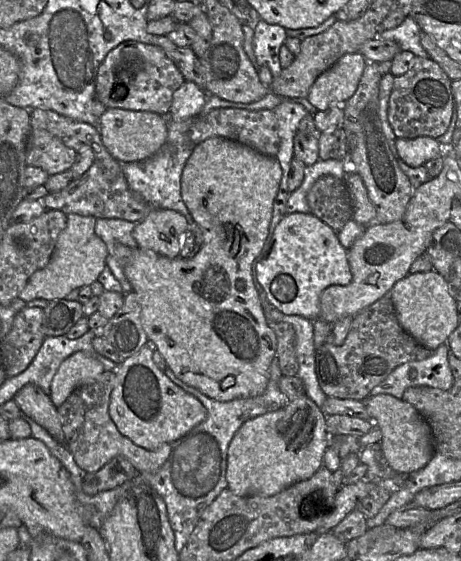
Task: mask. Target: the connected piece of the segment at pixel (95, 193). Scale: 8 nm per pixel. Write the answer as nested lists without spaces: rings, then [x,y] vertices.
[[[96,162],[83,175],[73,179],[66,188],[47,194],[39,202],[46,210],[60,210],[66,215],[78,214],[94,218],[123,219],[136,224],[154,209],[129,188],[123,173],[119,173],[115,180],[108,180],[101,166]]]

